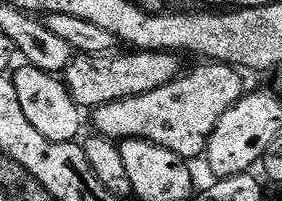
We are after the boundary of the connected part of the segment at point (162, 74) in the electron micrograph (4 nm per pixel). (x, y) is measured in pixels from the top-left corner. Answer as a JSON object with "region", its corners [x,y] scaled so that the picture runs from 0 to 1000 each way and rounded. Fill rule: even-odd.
{"region":[[[457,244],[440,264],[447,274],[429,274],[433,264],[404,264],[397,274],[273,274],[248,303],[238,343],[223,358],[223,408],[277,532],[291,542],[340,542],[383,512],[461,493],[468,473],[535,463],[535,443],[564,443],[578,423],[621,403],[649,368],[649,328],[642,333],[645,279],[610,254],[475,254]]]}

